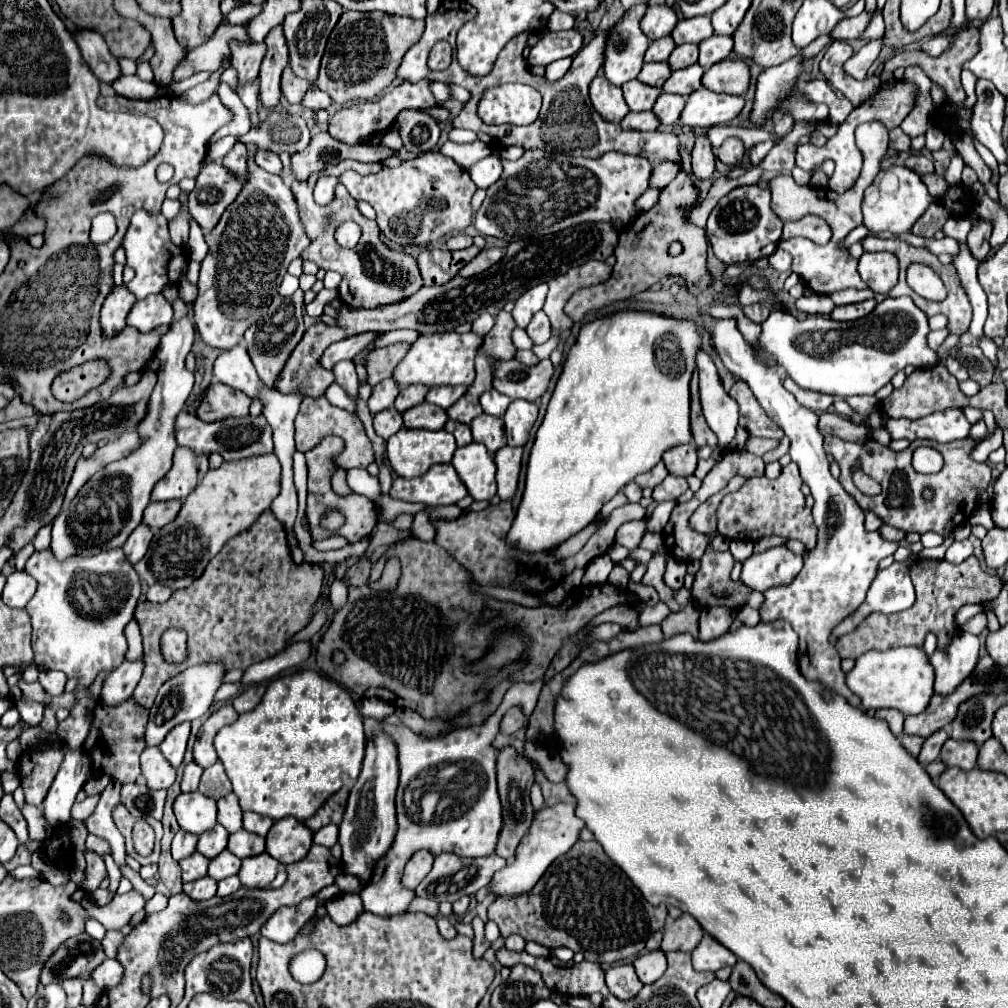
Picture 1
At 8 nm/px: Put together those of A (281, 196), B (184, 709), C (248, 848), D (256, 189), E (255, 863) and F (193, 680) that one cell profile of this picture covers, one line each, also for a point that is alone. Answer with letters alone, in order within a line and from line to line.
A D
B F
C
E

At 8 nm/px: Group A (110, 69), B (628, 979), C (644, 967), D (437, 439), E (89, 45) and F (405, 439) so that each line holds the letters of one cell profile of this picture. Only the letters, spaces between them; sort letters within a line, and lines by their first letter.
A E
B
C
D F

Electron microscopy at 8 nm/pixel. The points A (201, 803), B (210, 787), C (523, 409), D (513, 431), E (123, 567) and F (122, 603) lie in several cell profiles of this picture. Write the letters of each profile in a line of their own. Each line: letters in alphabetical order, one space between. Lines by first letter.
A
B
C D
E F

